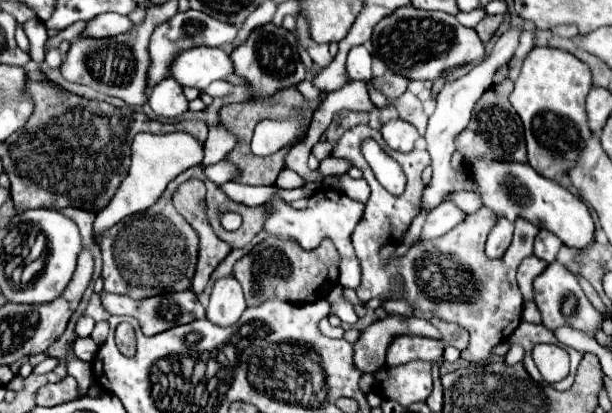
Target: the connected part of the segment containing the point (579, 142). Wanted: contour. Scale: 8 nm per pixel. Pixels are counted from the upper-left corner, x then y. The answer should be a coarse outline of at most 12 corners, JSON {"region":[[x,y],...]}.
{"region":[[534,47],[510,103],[528,163],[566,175],[592,131],[592,73]]}

